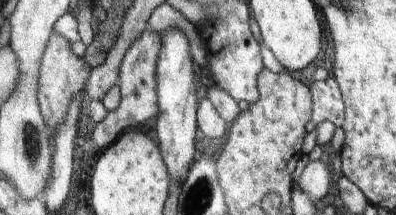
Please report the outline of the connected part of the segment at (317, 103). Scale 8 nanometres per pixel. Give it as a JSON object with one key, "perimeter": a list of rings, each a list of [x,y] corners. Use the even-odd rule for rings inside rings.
{"perimeter":[[[330,77],[323,81],[315,81],[310,86],[310,93],[312,94],[311,121],[315,126],[329,121],[343,128],[344,102],[337,81]]]}

